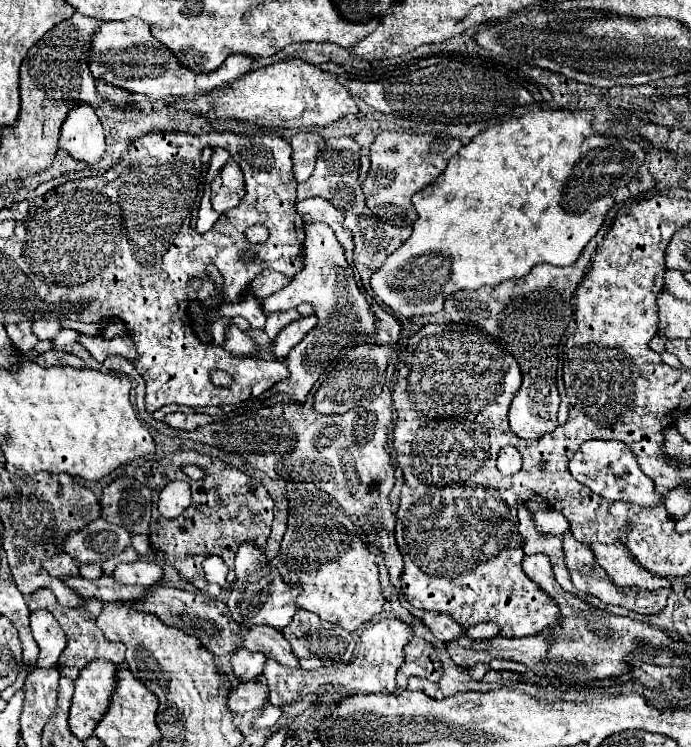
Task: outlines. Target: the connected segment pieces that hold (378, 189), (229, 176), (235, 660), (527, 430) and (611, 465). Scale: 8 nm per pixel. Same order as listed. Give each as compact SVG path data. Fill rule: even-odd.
M380 132L370 146L370 172L362 184L364 202L386 224L412 226L416 210L410 198L432 184L446 168L448 160L462 148L458 138L438 138L428 134L404 134L404 132Z
M226 164L222 168L222 186L216 192L212 206L216 212L222 214L222 212L238 206L242 196L244 196L244 184L240 178L240 168L238 168L238 164Z
M238 648L232 654L230 662L232 662L232 674L240 684L244 684L250 680L260 680L258 676L262 674L266 656L262 652L250 652L246 648Z
M548 376L526 378L510 404L508 416L512 432L530 442L540 440L546 432L552 432L558 426L558 406L560 396L550 394ZM538 390L542 390L542 396Z
M620 440L584 442L580 446L580 450L570 460L570 474L580 484L590 488L594 494L604 496L608 500L628 500L628 502L634 502L634 504L640 504L640 506L654 506L662 498L654 490L652 480L640 470L630 446L620 442Z

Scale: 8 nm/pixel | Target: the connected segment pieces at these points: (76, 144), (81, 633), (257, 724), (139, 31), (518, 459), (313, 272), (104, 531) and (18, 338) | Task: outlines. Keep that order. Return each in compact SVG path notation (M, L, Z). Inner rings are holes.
M80 102L66 114L58 144L86 164L96 164L102 158L106 150L104 132L92 106Z
M38 590L38 592L34 592L34 594L30 596L30 600L28 600L28 608L30 608L32 612L38 610L38 608L44 608L44 610L48 610L48 612L56 618L56 622L62 626L62 630L64 630L64 634L66 634L66 638L68 638L68 646L66 646L66 650L64 650L62 656L60 656L58 670L60 670L64 676L72 678L72 680L78 678L80 670L82 670L90 660L94 660L94 658L104 658L104 660L108 660L108 662L122 664L122 662L124 662L124 652L126 652L124 644L120 644L120 642L108 642L108 640L102 636L102 630L96 626L96 618L100 616L104 604L98 602L98 600L84 600L84 604L86 604L86 608L76 608L76 610L74 610L74 608L62 608L62 606L54 600L54 594L52 594L50 590Z
M266 706L262 708L262 714L252 722L252 728L254 730L260 730L260 728L272 728L282 716L282 710L276 708L276 706Z
M132 17L126 21L111 21L100 24L100 28L92 34L88 66L92 68L92 76L96 82L114 84L132 94L144 94L154 100L176 100L176 98L194 98L198 92L214 90L224 82L232 82L248 72L252 60L246 56L230 56L226 64L218 68L218 72L210 72L210 76L202 76L182 68L178 58L168 48L162 48L158 40L154 40L150 27L143 20Z
M506 446L500 450L500 456L498 456L498 470L502 474L512 474L512 472L518 472L522 466L522 456L520 452L514 448L514 446Z
M306 224L306 240L304 240L304 268L282 290L274 292L268 298L258 298L262 304L262 312L282 312L296 308L302 302L313 306L314 314L318 318L318 324L308 333L308 336L296 345L316 346L316 344L330 344L326 338L338 338L338 352L346 352L350 344L354 344L354 336L358 334L374 334L378 322L370 304L366 302L364 294L358 288L353 270L348 266L344 258L344 250L340 242L336 240L336 234L326 224Z
M98 518L76 532L68 532L64 542L64 552L82 564L100 564L114 554L124 552L132 544L132 536L116 526Z
M32 322L8 324L8 326L6 326L6 332L8 332L12 344L14 344L22 354L26 354L28 350L32 350L32 346L38 342L38 338L32 334L30 326L32 326Z

